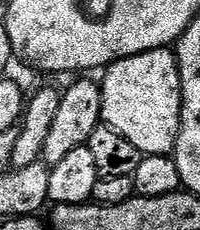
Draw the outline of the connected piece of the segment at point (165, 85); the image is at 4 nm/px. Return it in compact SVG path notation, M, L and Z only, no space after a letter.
M167 47L125 57L105 66L102 75L100 84L104 124L124 135L128 143L140 147L145 156L173 154L182 122L182 80L175 50Z

